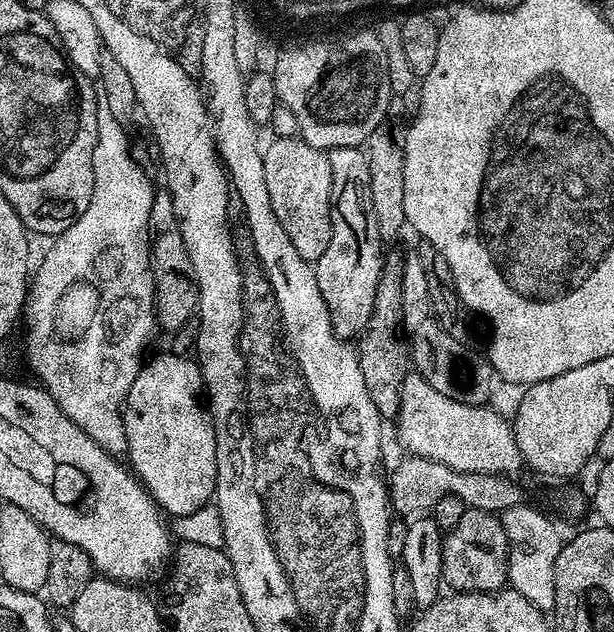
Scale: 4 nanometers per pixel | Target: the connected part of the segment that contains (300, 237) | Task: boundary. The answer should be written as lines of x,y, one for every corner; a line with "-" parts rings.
297,136
295,138
277,138
274,137
272,150
268,152
267,171
268,185
270,193
270,204
274,208
274,216
278,216
278,224
282,224
282,228
286,232
286,236
290,236
293,241
294,248
298,252
298,256
302,256
302,260
315,263
322,256
322,252
326,252
326,244
330,244
330,236
332,235
332,173
330,172
330,160
327,153
318,148
314,148
310,144
306,144
304,139

